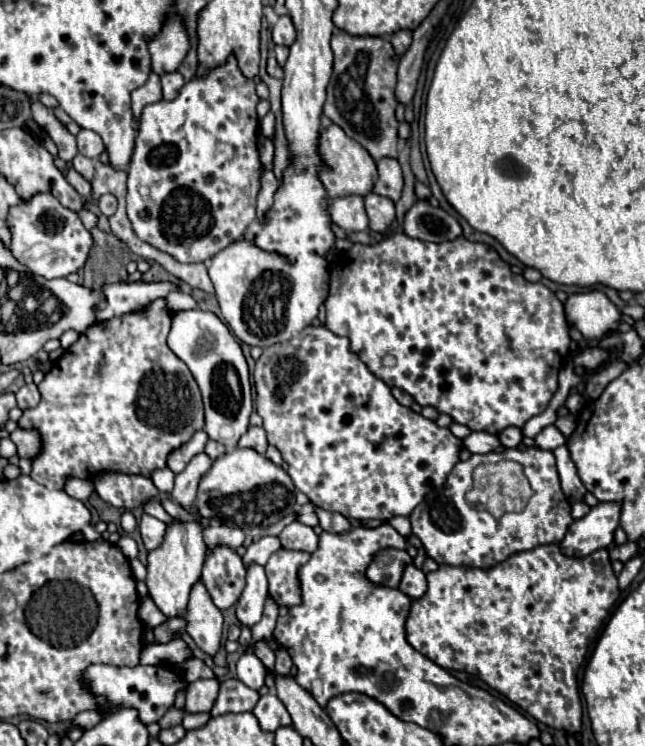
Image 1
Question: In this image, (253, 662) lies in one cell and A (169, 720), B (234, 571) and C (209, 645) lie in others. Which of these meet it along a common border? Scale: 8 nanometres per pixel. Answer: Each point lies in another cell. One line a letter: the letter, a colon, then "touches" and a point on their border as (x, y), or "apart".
A: apart
B: apart
C: apart

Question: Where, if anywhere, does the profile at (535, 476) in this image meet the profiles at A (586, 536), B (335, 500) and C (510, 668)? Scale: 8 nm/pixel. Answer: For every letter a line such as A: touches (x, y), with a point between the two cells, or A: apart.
A: touches (566, 530)
B: touches (434, 488)
C: touches (501, 561)

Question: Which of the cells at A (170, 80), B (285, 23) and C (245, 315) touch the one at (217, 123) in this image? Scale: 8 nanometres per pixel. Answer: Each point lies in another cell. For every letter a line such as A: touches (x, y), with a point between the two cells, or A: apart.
A: touches (176, 94)
B: apart
C: touches (224, 247)

